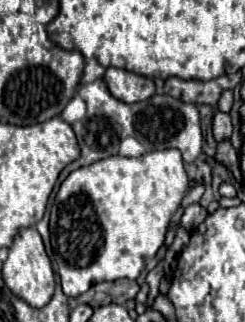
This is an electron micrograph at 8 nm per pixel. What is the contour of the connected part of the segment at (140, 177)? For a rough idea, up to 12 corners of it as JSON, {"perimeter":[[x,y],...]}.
{"perimeter":[[178,149],[72,171],[50,209],[66,297],[136,279],[188,191]]}

